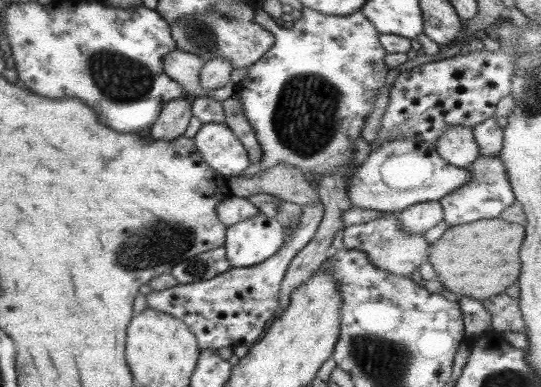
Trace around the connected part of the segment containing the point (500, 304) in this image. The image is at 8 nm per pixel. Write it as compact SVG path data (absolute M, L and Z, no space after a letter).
M504 292L482 298L480 303L490 314L490 329L493 333L503 331L524 334L524 324L518 307L518 298L511 298Z

